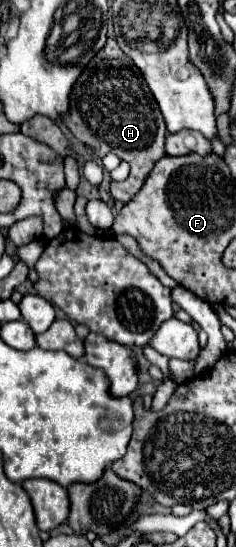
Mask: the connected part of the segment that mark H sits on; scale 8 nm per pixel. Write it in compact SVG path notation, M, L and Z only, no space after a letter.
M110 36L106 46L92 58L90 66L82 72L70 96L70 112L66 116L70 132L98 156L108 152L130 164L130 176L123 181L112 181L110 194L114 200L130 200L148 178L154 164L166 156L164 140L166 126L162 114L146 80L136 64L122 52L116 38Z

